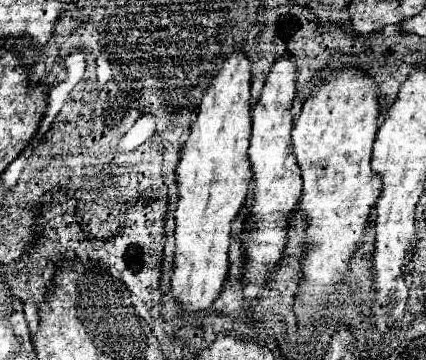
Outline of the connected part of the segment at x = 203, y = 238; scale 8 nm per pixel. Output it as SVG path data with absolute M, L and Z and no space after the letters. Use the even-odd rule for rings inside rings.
M237 49L227 55L217 77L207 87L207 93L203 93L197 119L183 145L181 161L177 165L177 183L181 197L175 211L175 267L171 285L175 299L187 311L211 307L211 303L223 289L229 269L231 223L245 203L249 181L253 177L251 163L247 157L249 137L251 137L251 63L247 55Z

